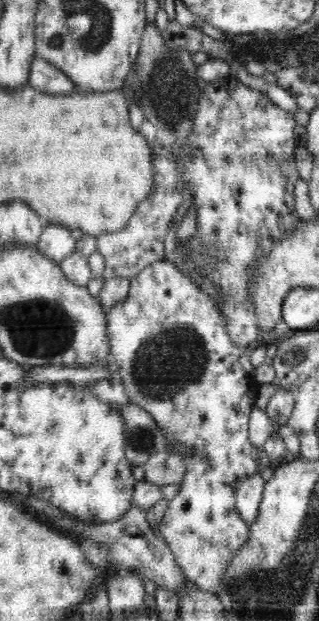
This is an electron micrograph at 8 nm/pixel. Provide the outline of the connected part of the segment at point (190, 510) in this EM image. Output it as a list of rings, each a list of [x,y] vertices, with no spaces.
[[[166,260],[156,261],[152,265],[146,265],[140,273],[133,275],[130,279],[130,289],[125,300],[122,303],[118,303],[116,306],[112,306],[107,309],[106,314],[106,333],[109,337],[109,355],[110,359],[115,366],[115,378],[117,378],[121,384],[125,387],[128,402],[134,405],[140,406],[146,410],[154,421],[161,429],[162,435],[173,445],[179,445],[179,447],[193,447],[193,455],[182,455],[182,460],[186,464],[186,475],[180,482],[178,487],[180,493],[172,499],[168,504],[168,509],[162,518],[162,522],[159,524],[162,537],[168,543],[169,548],[178,562],[178,566],[182,568],[184,576],[195,587],[207,591],[212,594],[218,595],[220,589],[222,589],[222,575],[226,573],[228,565],[230,565],[230,559],[234,557],[234,553],[244,546],[249,539],[250,527],[244,522],[244,518],[240,516],[236,508],[235,486],[240,481],[250,478],[252,475],[259,474],[259,457],[260,449],[252,446],[250,438],[248,438],[249,429],[249,417],[251,411],[255,407],[254,401],[256,401],[256,391],[252,393],[248,388],[250,376],[246,374],[246,371],[242,368],[238,358],[244,353],[246,346],[236,345],[230,338],[230,332],[226,328],[226,318],[222,316],[222,312],[218,310],[216,302],[207,293],[204,293],[190,278],[186,277],[173,263]]]

